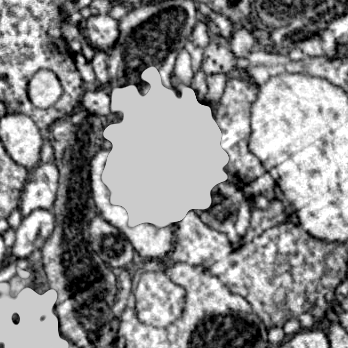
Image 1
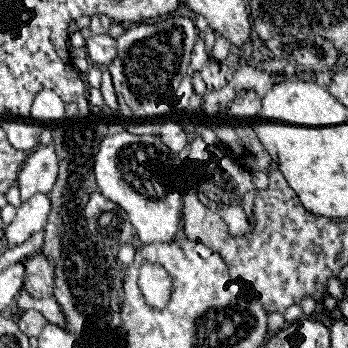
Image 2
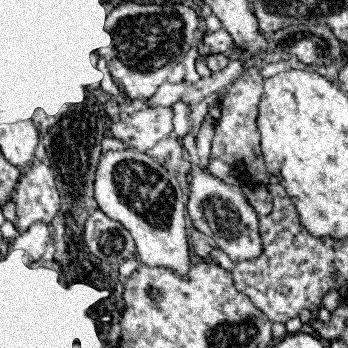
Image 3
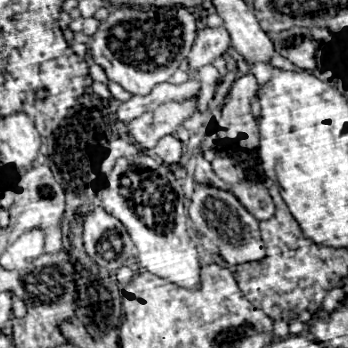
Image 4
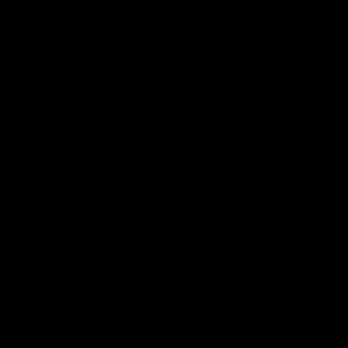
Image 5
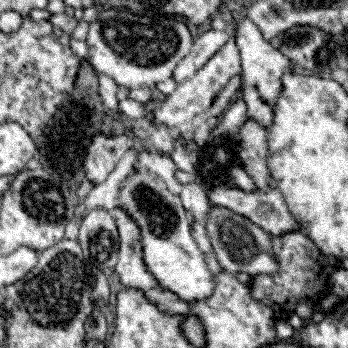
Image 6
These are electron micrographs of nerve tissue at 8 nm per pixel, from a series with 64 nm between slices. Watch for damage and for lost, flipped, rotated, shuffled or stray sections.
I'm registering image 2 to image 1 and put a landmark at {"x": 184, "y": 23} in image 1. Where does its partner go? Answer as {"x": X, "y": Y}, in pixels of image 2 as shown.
{"x": 183, "y": 40}

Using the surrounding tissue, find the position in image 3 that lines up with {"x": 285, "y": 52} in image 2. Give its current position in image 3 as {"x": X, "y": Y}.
{"x": 286, "y": 42}

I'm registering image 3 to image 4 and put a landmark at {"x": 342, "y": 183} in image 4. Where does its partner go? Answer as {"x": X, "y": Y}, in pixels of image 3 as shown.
{"x": 346, "y": 178}

